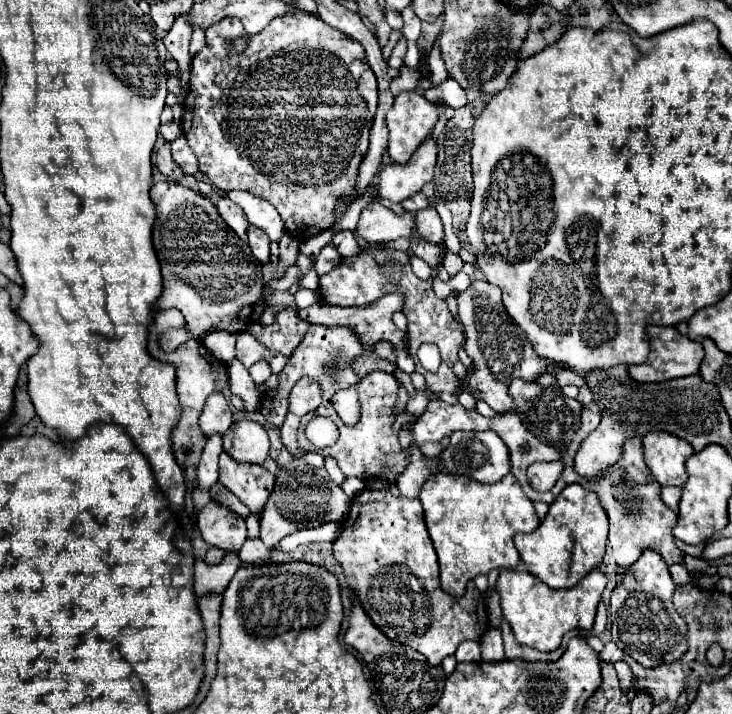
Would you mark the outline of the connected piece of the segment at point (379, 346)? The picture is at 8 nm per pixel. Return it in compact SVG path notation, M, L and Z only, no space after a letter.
M381 340L374 345L374 351L384 359L390 361L393 365L395 365L396 369L398 369L396 364L396 357L394 356L394 347L391 342L387 340Z

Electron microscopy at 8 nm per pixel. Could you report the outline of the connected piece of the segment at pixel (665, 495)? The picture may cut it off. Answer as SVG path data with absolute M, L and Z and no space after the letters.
M662 487L662 501L674 511L680 503L680 495L682 495L682 487Z

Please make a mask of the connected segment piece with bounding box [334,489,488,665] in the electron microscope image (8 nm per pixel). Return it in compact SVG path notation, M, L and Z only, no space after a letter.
M364 489L354 501L346 521L340 527L340 535L334 541L334 557L342 565L348 579L348 587L356 591L360 603L374 625L378 625L392 641L400 641L420 651L430 665L440 665L444 657L454 655L458 645L466 639L480 641L488 629L484 595L470 581L462 597L448 595L440 589L438 581L438 557L434 553L428 527L424 523L424 509L420 499L408 499L404 495L394 497L388 489L374 491Z

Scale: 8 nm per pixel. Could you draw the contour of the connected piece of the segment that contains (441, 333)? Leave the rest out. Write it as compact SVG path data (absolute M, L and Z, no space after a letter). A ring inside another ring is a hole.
M376 249L376 251L364 251L356 257L346 257L342 259L340 267L336 267L334 271L326 273L320 277L319 293L322 299L330 305L340 305L340 307L360 307L360 305L368 305L374 303L376 299L380 299L382 295L388 293L400 293L404 297L404 307L402 313L408 319L408 353L416 363L416 371L422 373L426 377L426 383L432 391L442 393L442 391L450 391L450 393L458 393L460 389L460 379L456 377L452 365L458 361L458 351L464 343L464 329L458 323L456 317L452 317L448 303L440 297L436 297L434 289L432 289L432 281L436 275L432 275L428 281L418 279L408 263L408 253L402 251L394 251L394 249ZM422 343L436 343L440 347L440 355L442 355L442 365L436 373L428 373L424 371L424 367L420 365L416 351Z

